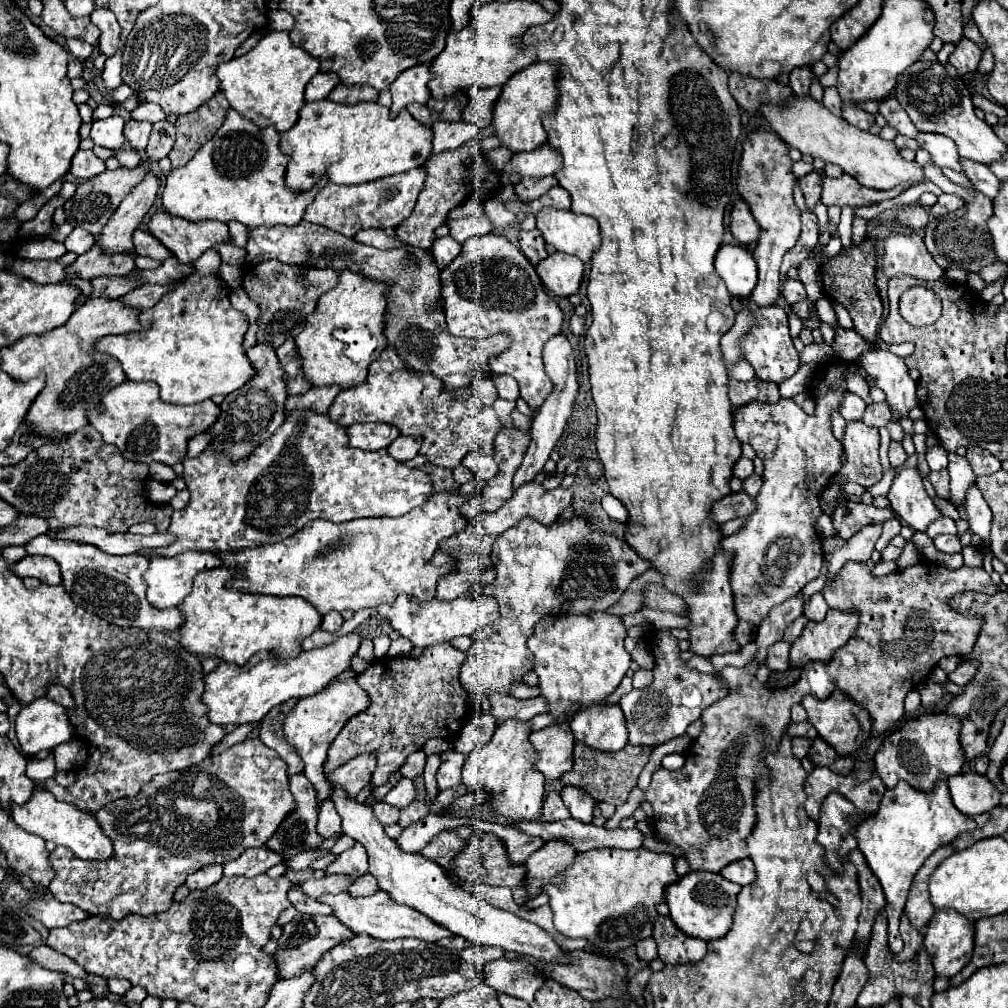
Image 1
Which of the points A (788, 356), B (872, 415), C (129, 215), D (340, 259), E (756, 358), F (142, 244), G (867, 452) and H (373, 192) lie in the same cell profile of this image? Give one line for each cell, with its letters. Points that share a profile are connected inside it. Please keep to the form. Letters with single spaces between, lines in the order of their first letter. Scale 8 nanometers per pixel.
A E
B
C
D
F
G
H

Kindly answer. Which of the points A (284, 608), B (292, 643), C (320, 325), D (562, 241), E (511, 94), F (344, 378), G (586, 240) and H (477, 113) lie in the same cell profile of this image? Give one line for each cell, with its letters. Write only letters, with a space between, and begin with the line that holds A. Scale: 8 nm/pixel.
A B
C F
D G
E
H

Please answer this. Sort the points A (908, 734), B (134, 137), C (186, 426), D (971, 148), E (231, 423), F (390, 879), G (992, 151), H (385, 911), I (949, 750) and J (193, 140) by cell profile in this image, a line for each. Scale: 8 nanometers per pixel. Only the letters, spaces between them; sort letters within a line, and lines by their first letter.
A I
B
C
D G
E
F
H
J

